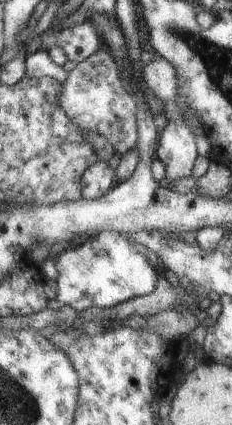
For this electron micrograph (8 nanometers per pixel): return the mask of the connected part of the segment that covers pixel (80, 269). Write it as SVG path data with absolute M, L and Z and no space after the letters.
M104 231L90 237L82 245L64 246L59 249L59 254L56 255L54 261L57 271L55 300L61 307L67 307L74 314L90 307L97 307L98 309L114 307L128 298L148 295L154 289L157 271L148 264L144 252L138 252L135 247L130 248L132 242L124 238L120 232Z

